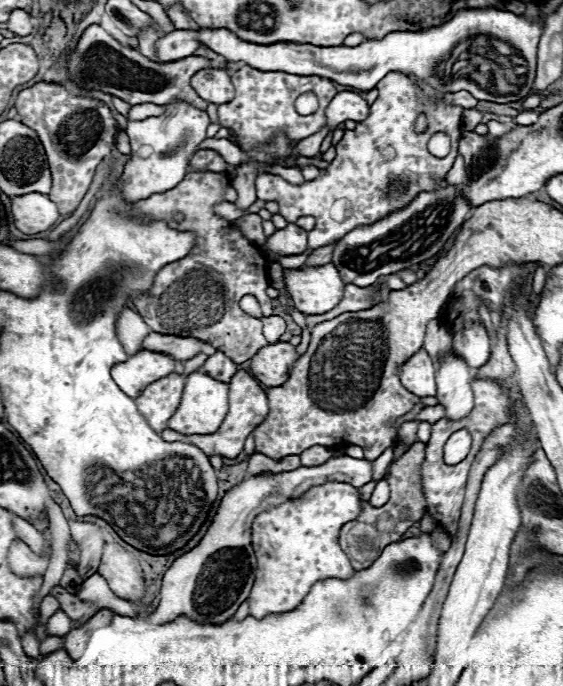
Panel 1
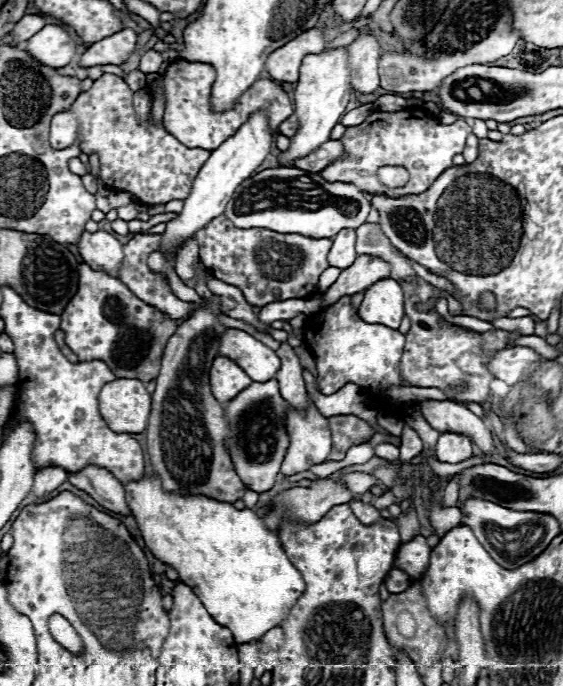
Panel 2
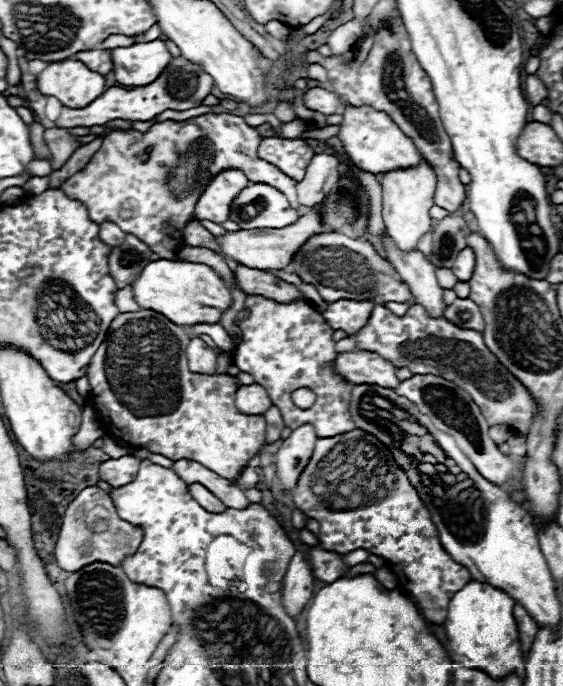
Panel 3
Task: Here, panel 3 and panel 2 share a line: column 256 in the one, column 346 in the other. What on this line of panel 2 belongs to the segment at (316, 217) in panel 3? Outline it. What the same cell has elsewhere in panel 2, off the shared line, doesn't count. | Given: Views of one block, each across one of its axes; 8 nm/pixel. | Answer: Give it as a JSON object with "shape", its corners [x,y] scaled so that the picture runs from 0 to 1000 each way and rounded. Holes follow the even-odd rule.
{"shape":[[[615,332],[604,335],[593,344],[593,356],[590,356],[590,364],[583,370],[586,388],[604,391],[604,394],[625,388],[625,382],[636,373],[632,364],[629,364],[629,359],[632,359],[632,338],[629,335],[615,335]]]}

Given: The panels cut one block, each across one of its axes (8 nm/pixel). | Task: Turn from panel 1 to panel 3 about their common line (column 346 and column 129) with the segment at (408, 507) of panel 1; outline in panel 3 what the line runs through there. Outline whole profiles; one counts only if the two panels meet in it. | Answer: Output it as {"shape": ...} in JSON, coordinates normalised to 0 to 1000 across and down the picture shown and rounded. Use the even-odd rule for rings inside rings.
{"shape":[[[174,708],[149,711],[117,741],[103,790],[96,799],[96,816],[110,831],[135,834],[163,819],[188,819],[210,825],[224,810],[242,808],[252,790],[252,770],[234,767],[210,755],[202,729]]]}

